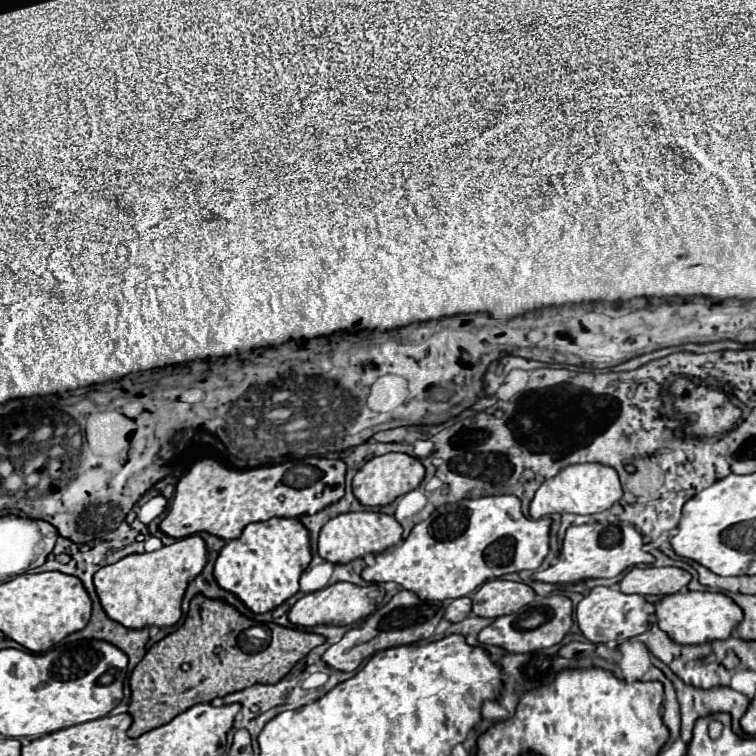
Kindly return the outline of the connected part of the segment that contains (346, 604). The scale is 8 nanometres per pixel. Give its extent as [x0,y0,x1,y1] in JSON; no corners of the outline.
[289,582,385,628]

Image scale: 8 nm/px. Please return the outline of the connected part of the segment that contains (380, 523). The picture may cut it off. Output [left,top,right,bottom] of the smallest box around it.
[319,510,403,564]

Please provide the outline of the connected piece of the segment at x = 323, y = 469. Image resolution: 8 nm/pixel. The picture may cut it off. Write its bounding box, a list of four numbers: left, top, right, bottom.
[159,456,347,540]

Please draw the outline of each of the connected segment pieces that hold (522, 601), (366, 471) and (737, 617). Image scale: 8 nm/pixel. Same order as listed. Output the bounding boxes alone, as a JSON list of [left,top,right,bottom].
[[473,580,535,618],[353,454,425,506],[657,590,743,644]]

